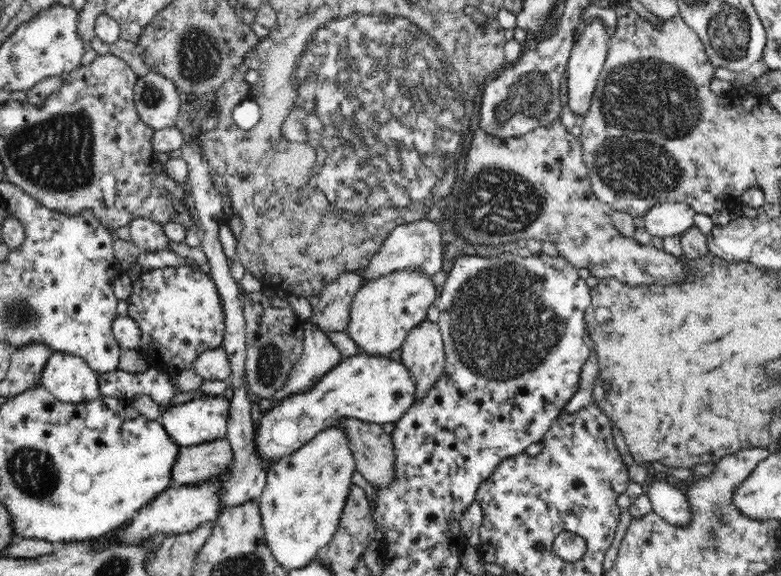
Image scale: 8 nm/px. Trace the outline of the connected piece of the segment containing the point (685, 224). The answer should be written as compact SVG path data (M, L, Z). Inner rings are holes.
M662 202L644 214L645 229L653 238L680 236L694 226L696 213L685 202Z

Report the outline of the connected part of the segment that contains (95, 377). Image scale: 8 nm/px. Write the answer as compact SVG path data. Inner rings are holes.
M53 352L40 378L40 386L60 402L94 401L101 396L99 374L74 354Z

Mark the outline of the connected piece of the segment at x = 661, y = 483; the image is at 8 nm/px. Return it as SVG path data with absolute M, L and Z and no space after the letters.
M660 476L651 477L647 481L644 493L648 495L653 512L659 520L672 526L684 526L690 522L693 513L689 508L686 493L666 483Z

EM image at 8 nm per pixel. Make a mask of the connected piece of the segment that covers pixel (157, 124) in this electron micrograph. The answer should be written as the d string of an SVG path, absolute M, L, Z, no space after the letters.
M150 71L135 84L139 117L155 131L175 126L180 112L180 92L172 79Z

